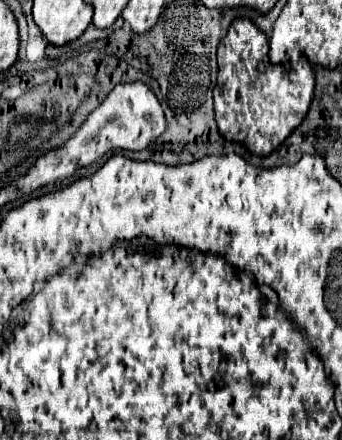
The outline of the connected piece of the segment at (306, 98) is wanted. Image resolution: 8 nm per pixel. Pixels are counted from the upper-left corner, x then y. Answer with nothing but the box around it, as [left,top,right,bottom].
[215,19,313,155]

